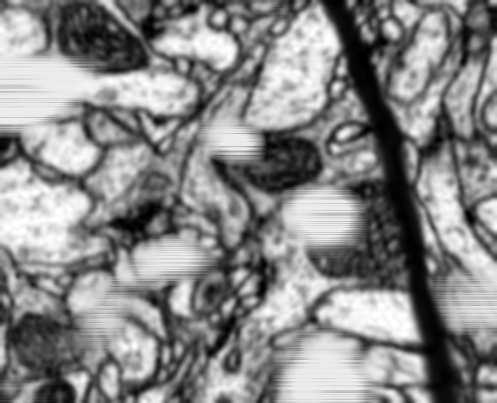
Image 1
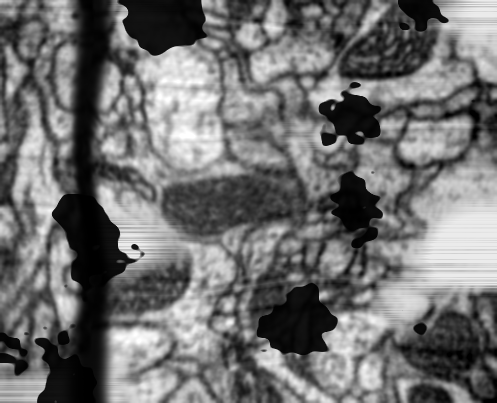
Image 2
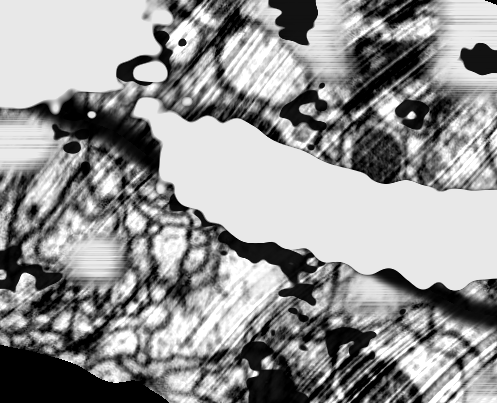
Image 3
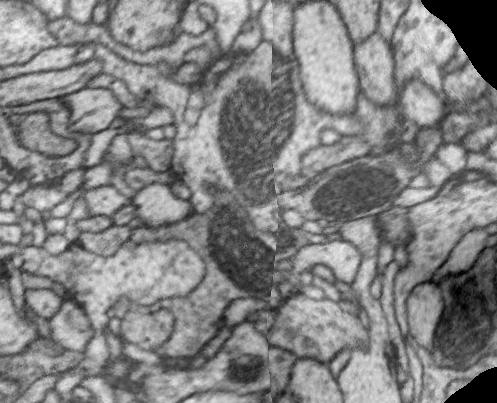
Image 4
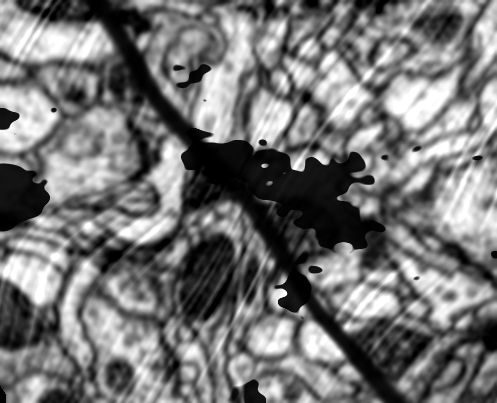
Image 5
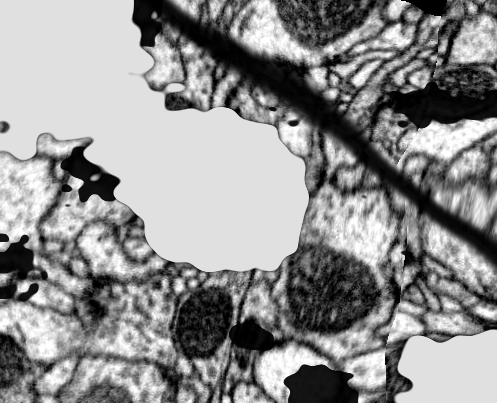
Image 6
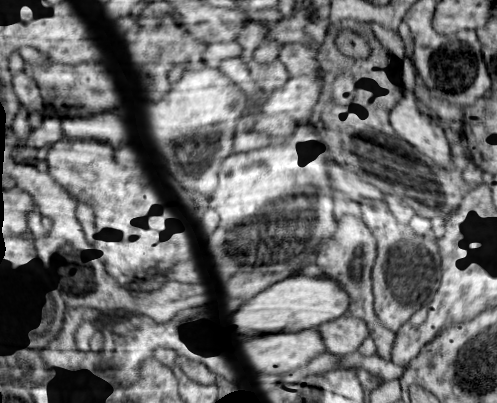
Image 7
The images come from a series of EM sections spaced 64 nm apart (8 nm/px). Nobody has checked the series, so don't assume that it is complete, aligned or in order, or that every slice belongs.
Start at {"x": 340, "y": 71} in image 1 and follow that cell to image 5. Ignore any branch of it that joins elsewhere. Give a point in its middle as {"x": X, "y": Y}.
{"x": 301, "y": 27}

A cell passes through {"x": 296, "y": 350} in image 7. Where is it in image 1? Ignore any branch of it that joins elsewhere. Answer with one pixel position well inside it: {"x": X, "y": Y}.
{"x": 397, "y": 366}

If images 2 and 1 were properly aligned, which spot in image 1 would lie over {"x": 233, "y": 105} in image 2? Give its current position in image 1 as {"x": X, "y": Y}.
{"x": 246, "y": 81}

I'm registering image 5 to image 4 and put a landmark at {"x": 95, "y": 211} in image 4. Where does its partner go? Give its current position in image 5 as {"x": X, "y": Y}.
{"x": 304, "y": 53}

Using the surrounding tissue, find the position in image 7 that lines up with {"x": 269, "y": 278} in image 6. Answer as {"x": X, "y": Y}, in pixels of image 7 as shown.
{"x": 344, "y": 221}

